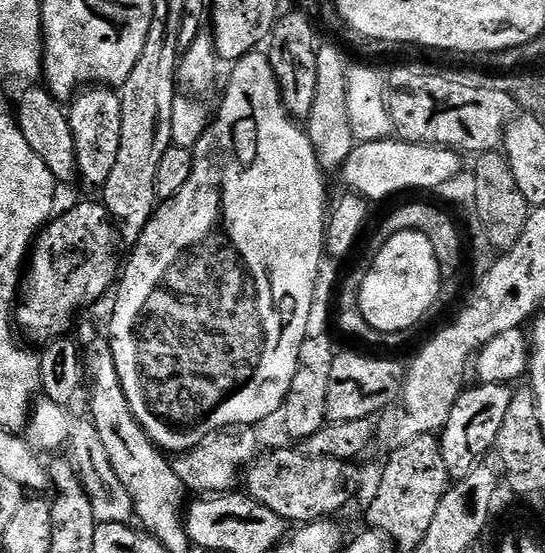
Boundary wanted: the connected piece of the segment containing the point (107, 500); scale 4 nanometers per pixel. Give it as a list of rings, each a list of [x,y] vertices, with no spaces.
[[[40,399],[33,404],[30,410],[31,440],[41,449],[64,449],[68,448],[73,462],[79,463],[78,472],[81,481],[84,482],[84,489],[88,492],[88,497],[92,500],[94,515],[97,522],[103,523],[113,516],[112,508],[116,505],[116,492],[121,492],[120,481],[114,475],[114,467],[108,465],[107,460],[99,459],[95,461],[92,453],[103,454],[104,448],[100,442],[100,436],[91,420],[75,417],[73,410],[66,405],[59,405],[54,401]]]

